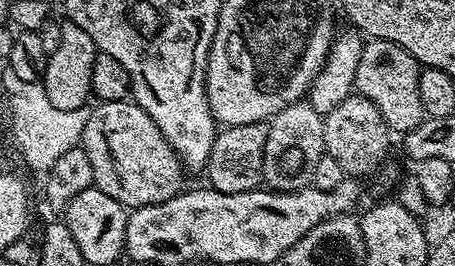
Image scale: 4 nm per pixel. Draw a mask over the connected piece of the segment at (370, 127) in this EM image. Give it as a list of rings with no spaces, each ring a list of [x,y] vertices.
[[[350,95],[335,107],[335,111],[324,114],[324,119],[325,152],[339,159],[339,167],[343,167],[350,178],[362,179],[384,163],[389,153],[391,130],[385,126],[383,115],[379,115],[379,107],[375,107],[375,103],[360,95]]]

